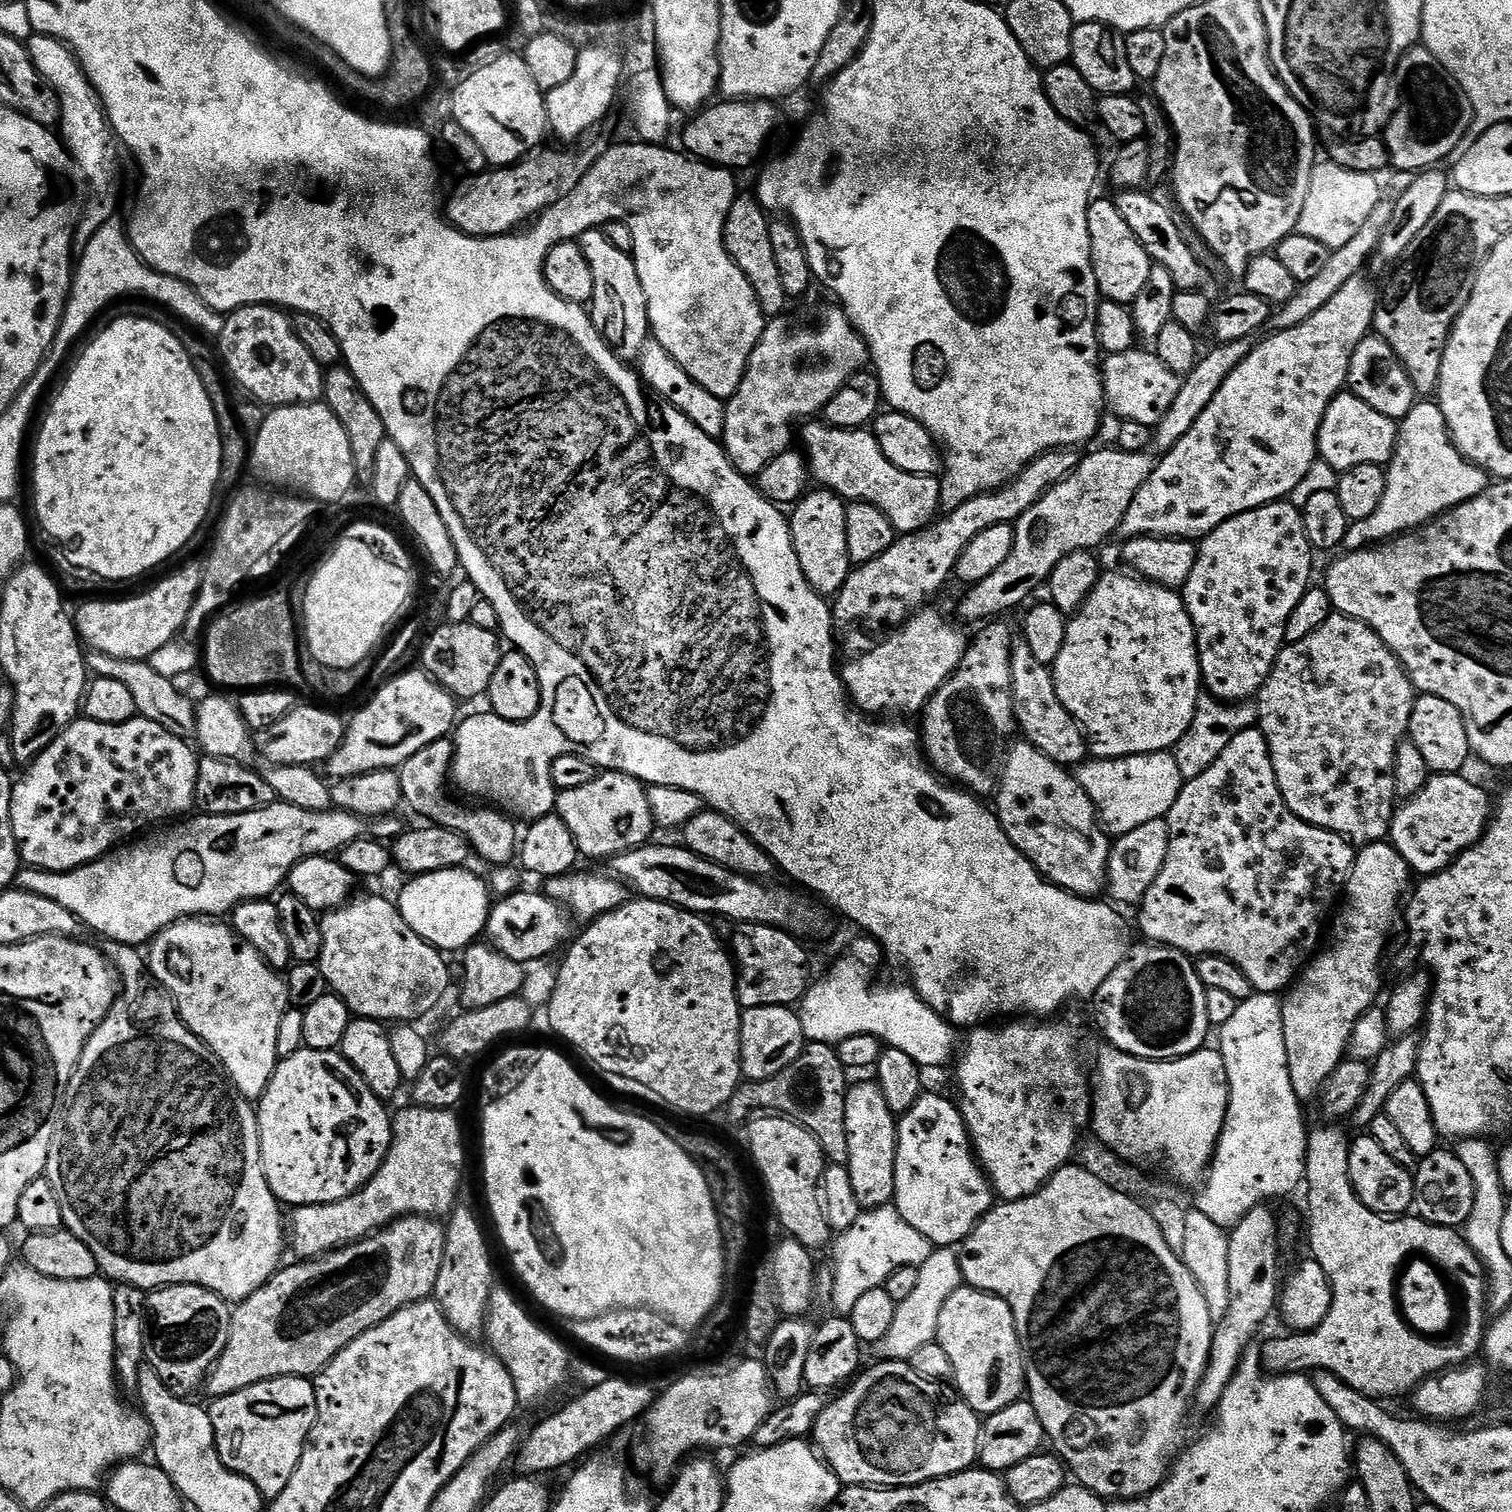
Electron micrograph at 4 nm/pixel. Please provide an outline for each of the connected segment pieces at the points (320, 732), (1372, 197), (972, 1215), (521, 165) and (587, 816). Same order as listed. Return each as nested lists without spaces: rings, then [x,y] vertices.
[[[297,706],[287,712],[274,726],[255,733],[254,748],[260,751],[265,765],[278,768],[303,768],[305,766],[323,765],[335,754],[338,746],[344,743],[346,724],[332,712],[324,708],[303,708]]]
[[[1329,160],[1321,162],[1312,167],[1310,190],[1307,191],[1296,231],[1317,239],[1330,250],[1340,249],[1358,234],[1359,227],[1370,218],[1375,206],[1380,204],[1382,193],[1377,182],[1379,179],[1374,174],[1345,170]]]
[[[932,1090],[914,1102],[905,1116],[899,1117],[896,1130],[896,1165],[894,1166],[895,1208],[903,1223],[928,1239],[934,1246],[960,1246],[974,1226],[994,1207],[992,1184],[984,1175],[980,1161],[972,1150],[972,1140],[959,1107]]]
[[[547,148],[537,150],[515,164],[464,178],[468,180],[462,181],[443,201],[442,211],[448,223],[467,236],[503,236],[511,233],[545,212],[565,190],[577,184],[590,171],[598,155],[597,149],[592,148],[564,153]]]
[[[604,770],[586,782],[586,786],[566,788],[559,795],[555,815],[566,822],[566,830],[570,830],[581,857],[607,861],[653,839],[652,830],[657,825],[648,801],[648,788],[630,774]]]

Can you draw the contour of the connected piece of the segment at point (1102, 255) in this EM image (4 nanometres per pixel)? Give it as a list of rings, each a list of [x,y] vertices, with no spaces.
[[[1093,199],[1088,205],[1088,229],[1090,230],[1090,254],[1094,266],[1094,278],[1104,300],[1113,300],[1115,304],[1130,306],[1134,298],[1148,281],[1153,262],[1150,254],[1142,250],[1142,242],[1134,238],[1126,218],[1118,214],[1118,206],[1111,199]]]

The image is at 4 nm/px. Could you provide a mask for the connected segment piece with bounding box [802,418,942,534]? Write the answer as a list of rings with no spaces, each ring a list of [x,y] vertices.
[[[820,418],[809,419],[803,428],[802,452],[807,459],[811,479],[820,483],[817,485],[835,492],[845,502],[861,500],[870,506],[878,506],[882,514],[890,518],[890,526],[894,526],[898,534],[922,532],[937,519],[936,511],[942,508],[939,479],[898,470],[898,466],[882,454],[875,431],[831,428]]]

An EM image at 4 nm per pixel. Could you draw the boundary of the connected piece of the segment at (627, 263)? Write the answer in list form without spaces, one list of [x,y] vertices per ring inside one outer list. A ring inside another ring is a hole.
[[[603,230],[583,232],[578,237],[578,243],[594,274],[594,294],[590,301],[592,324],[618,359],[625,362],[639,361],[640,351],[650,339],[650,329],[648,303],[642,290],[642,278],[638,278],[636,261],[629,253],[617,250],[607,240]]]

